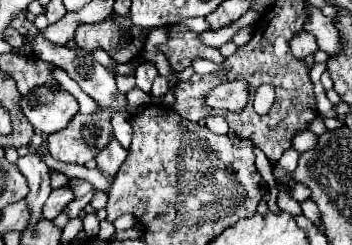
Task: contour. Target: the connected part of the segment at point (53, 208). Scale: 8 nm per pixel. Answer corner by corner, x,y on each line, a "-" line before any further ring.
62,187
50,193
46,205
44,205
44,219
54,219
58,213
64,211
64,207
74,199
74,193
70,187

